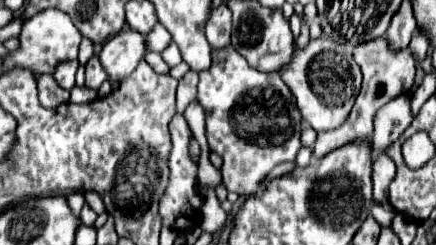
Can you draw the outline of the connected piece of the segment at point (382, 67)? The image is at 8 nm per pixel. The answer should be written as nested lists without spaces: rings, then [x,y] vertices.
[[[386,36],[356,46],[354,48],[354,60],[362,68],[362,74],[364,74],[362,90],[360,90],[360,94],[356,98],[356,104],[354,104],[350,116],[346,118],[346,122],[336,130],[318,134],[318,140],[314,144],[314,158],[316,160],[324,158],[328,152],[332,152],[332,150],[336,150],[336,148],[340,148],[348,142],[370,138],[372,120],[374,120],[374,114],[378,112],[378,108],[384,106],[386,102],[390,102],[394,96],[402,94],[404,90],[410,90],[412,84],[414,84],[414,58],[410,54],[410,48],[390,50],[390,46],[386,42]]]

